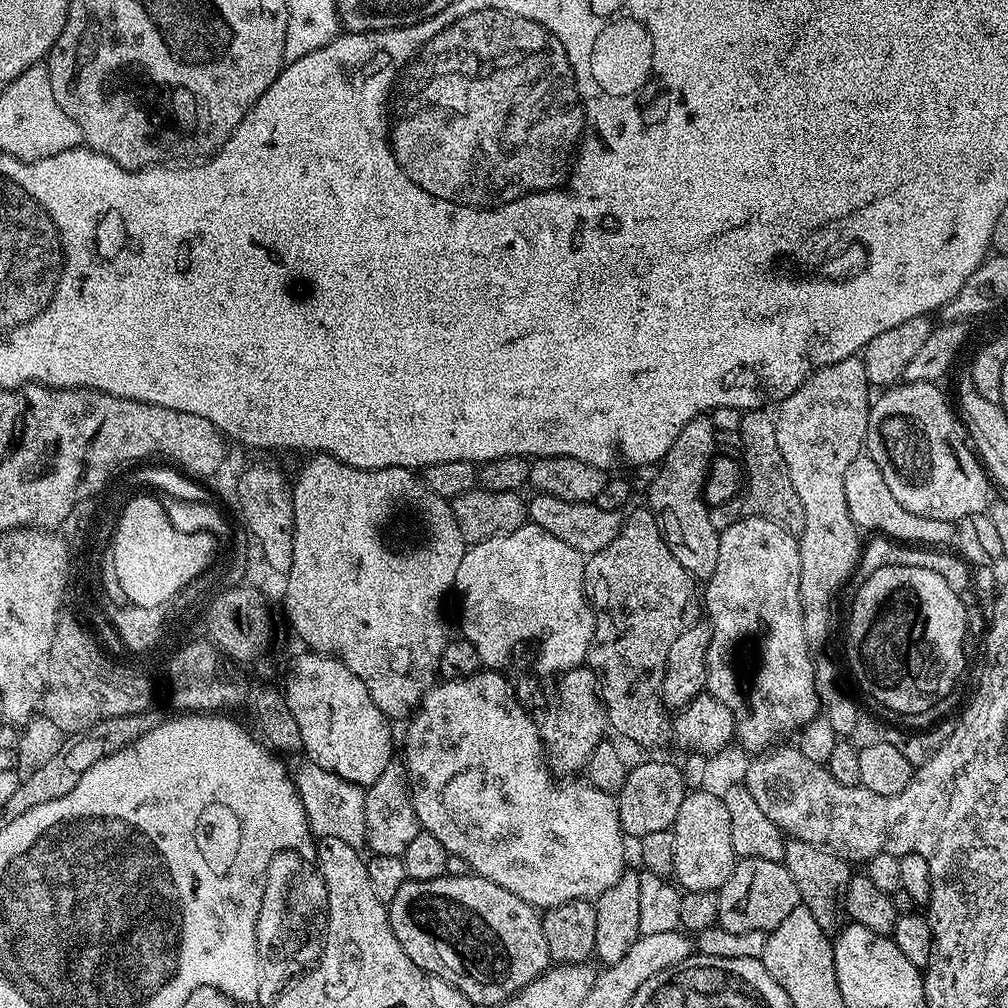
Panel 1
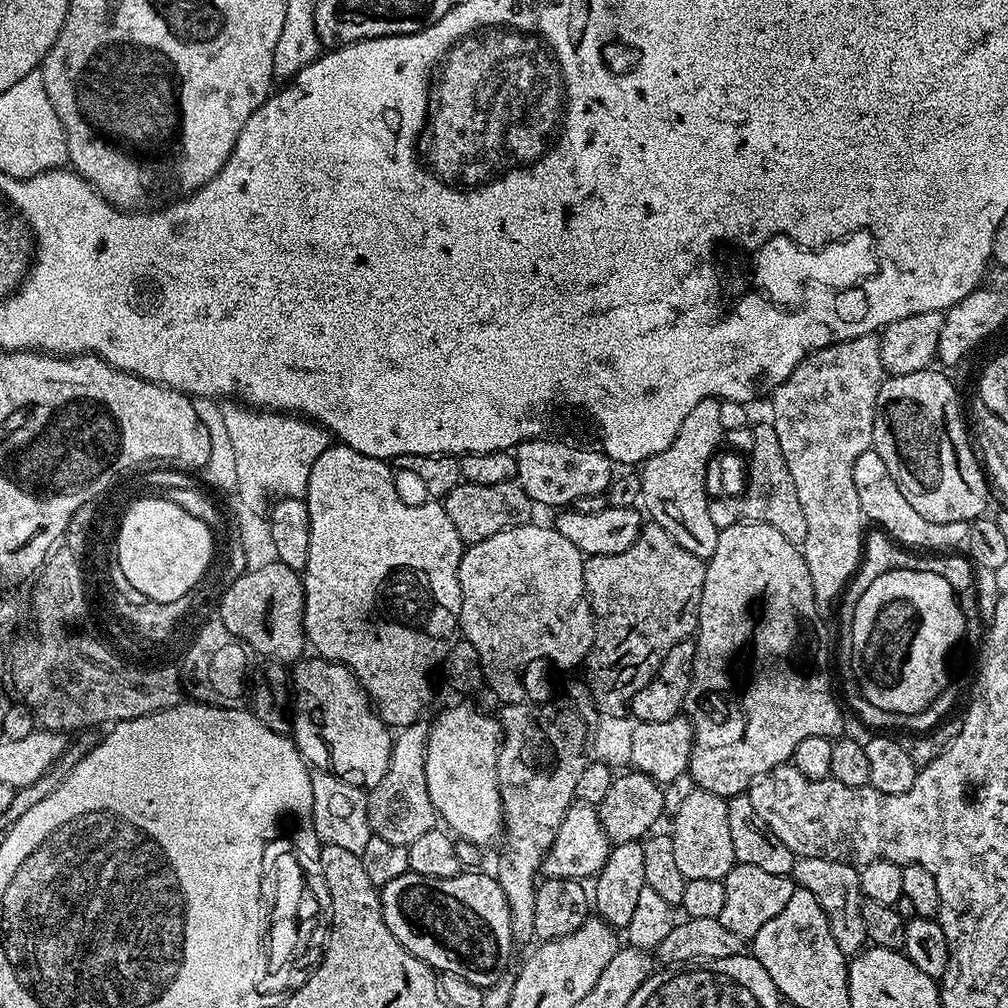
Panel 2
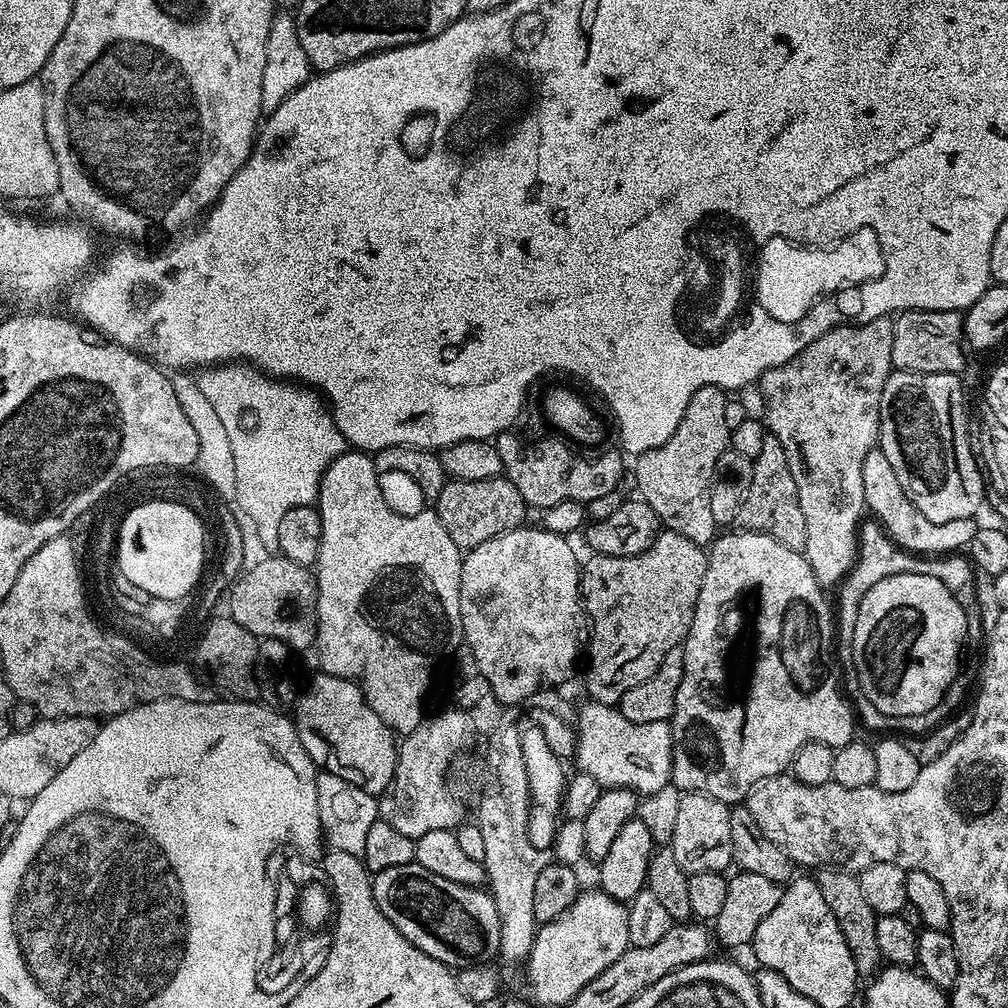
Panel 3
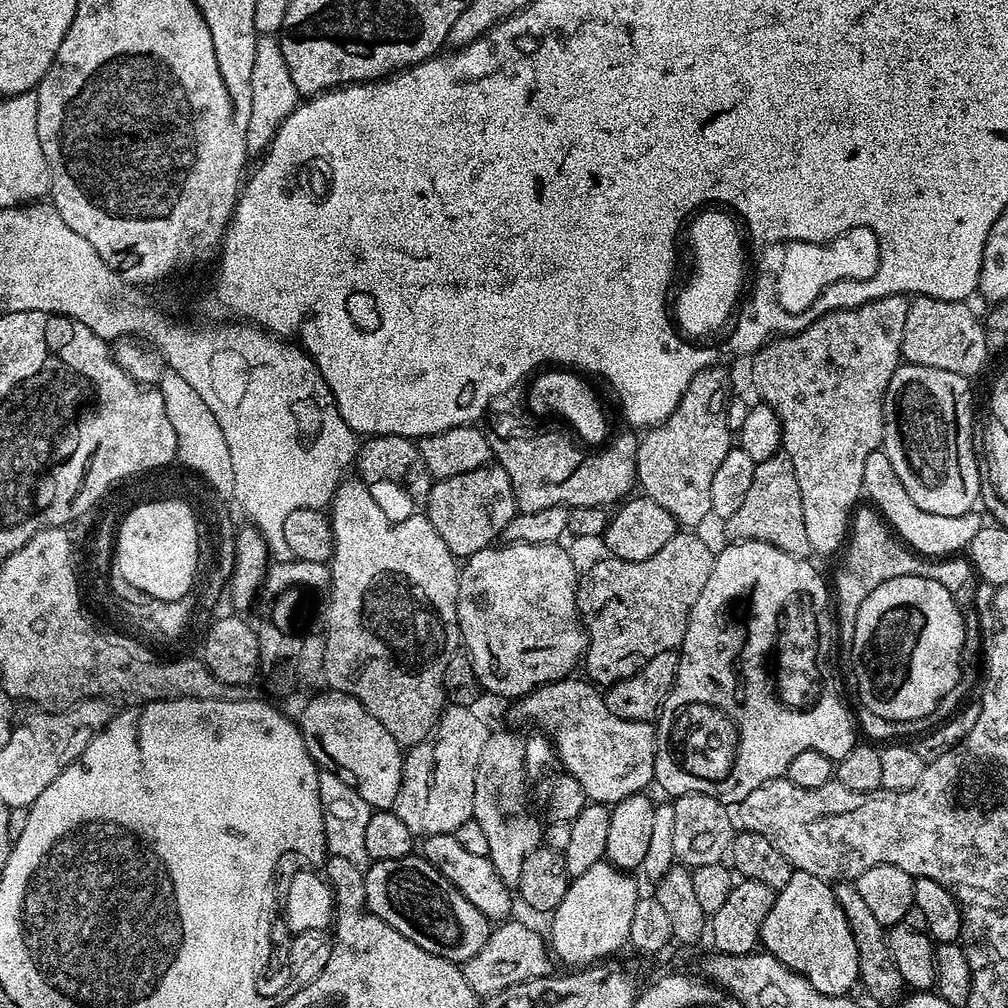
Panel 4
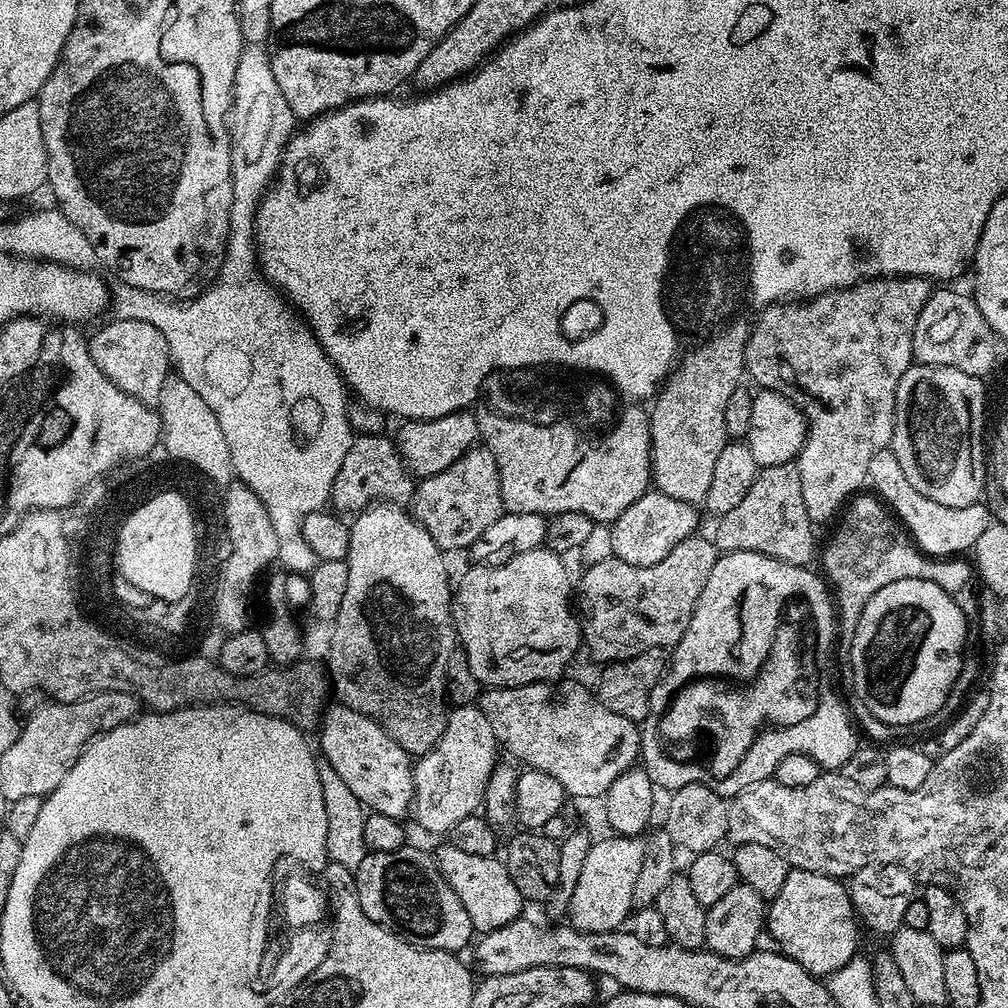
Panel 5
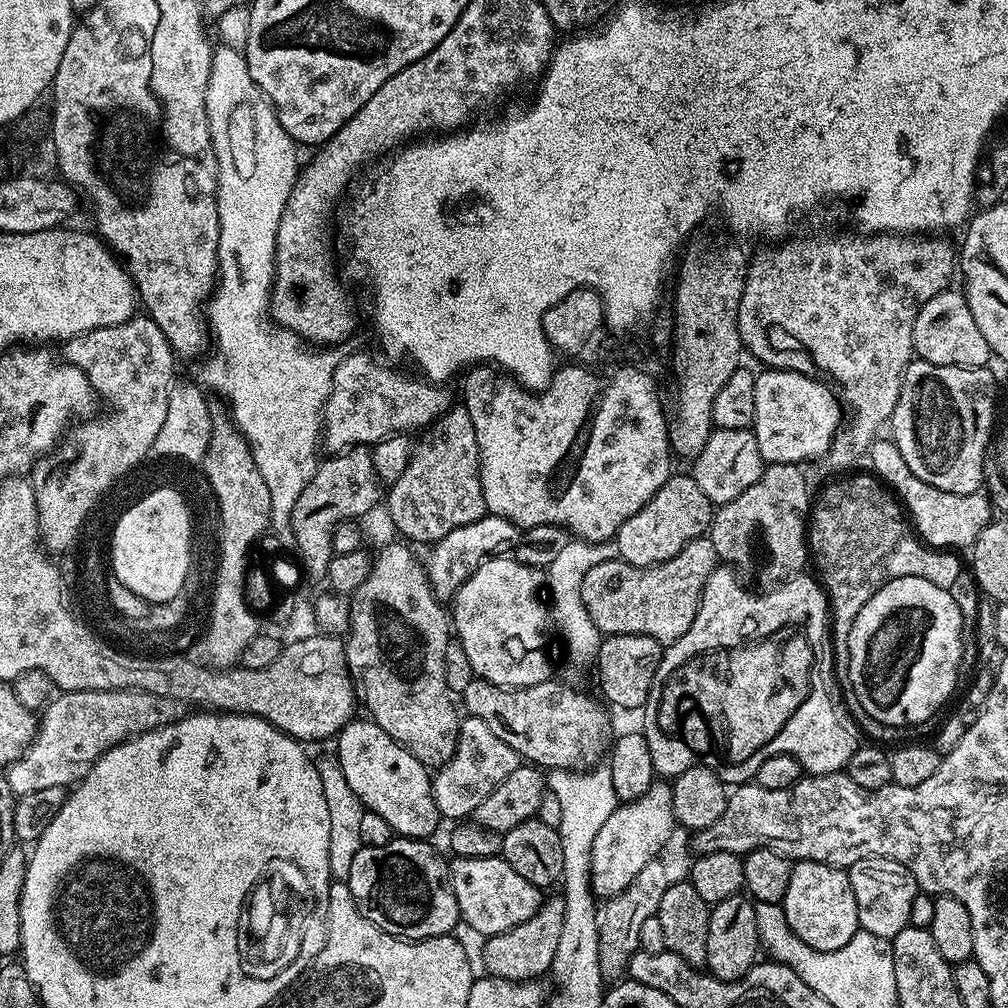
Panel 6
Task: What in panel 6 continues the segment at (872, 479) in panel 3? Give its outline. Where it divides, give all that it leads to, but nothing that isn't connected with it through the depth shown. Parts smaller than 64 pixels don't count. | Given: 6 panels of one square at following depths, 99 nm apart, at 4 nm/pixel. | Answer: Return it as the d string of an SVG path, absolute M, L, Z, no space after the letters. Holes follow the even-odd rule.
M878 438L870 449L871 471L895 495L906 509L919 539L934 549L961 550L967 549L978 538L978 534L993 519L994 512L989 498L983 491L974 494L950 494L946 490L938 490L930 486L930 482L922 482L906 466L898 446L890 438Z

